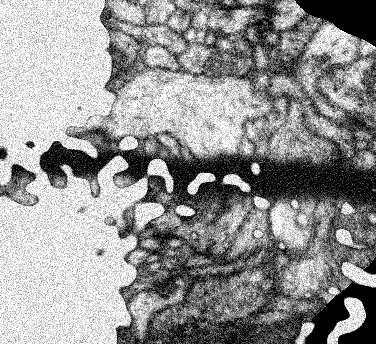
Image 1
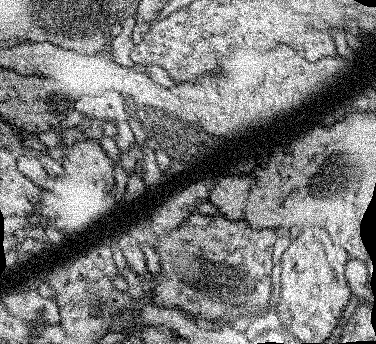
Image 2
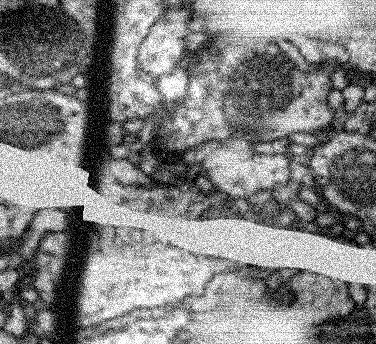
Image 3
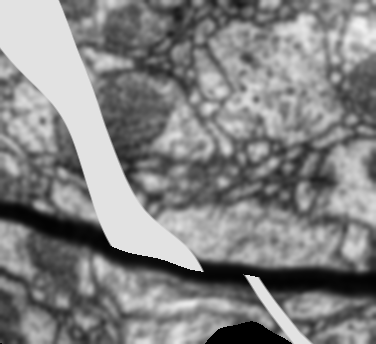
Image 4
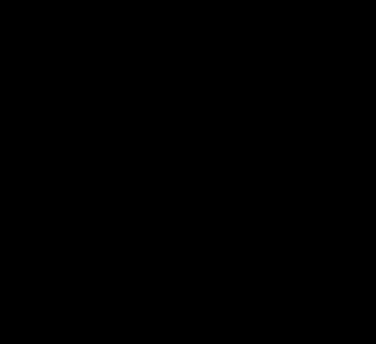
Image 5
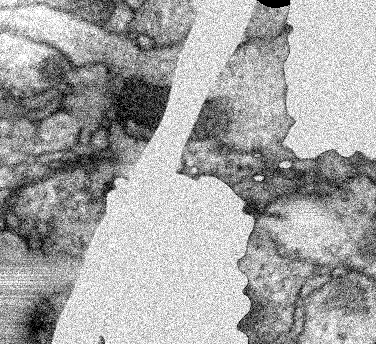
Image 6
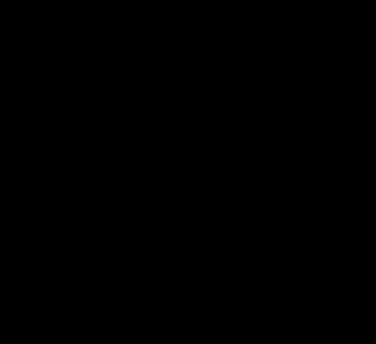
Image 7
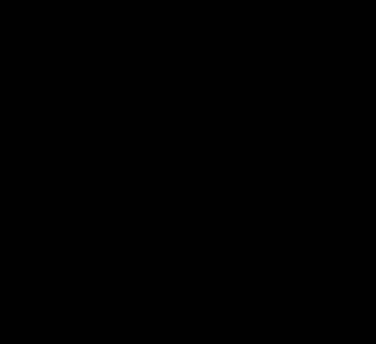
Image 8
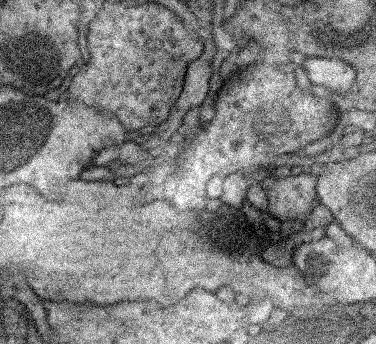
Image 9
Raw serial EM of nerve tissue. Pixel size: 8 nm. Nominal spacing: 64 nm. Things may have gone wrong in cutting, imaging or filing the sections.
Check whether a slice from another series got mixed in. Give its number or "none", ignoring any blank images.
1

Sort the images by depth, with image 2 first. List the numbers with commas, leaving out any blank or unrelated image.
2, 6, 9, 3, 4

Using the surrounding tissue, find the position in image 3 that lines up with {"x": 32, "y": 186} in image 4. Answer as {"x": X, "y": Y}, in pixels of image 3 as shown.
{"x": 304, "y": 168}

